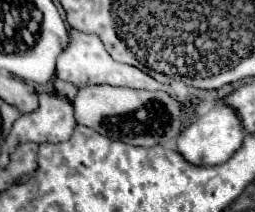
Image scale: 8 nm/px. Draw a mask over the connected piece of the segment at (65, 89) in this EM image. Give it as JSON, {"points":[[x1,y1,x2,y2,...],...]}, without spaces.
{"points":[[55,79,55,81,53,81,53,87,55,87,55,93,57,93,59,97,67,97,69,101,75,99,75,93,77,93,77,87,75,87,75,85,65,83,65,81,61,81,61,79]]}

